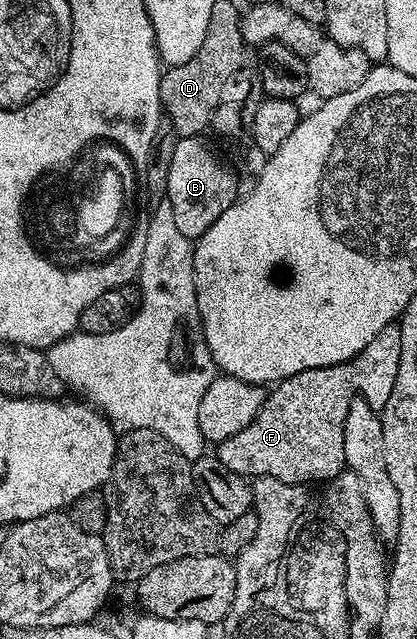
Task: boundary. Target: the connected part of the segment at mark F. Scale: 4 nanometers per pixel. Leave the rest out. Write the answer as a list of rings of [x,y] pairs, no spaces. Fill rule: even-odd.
[[[344,365],[301,370],[301,374],[280,380],[266,393],[257,418],[253,418],[245,430],[240,430],[238,434],[233,434],[233,438],[225,438],[218,444],[219,461],[229,466],[233,474],[244,478],[268,476],[286,484],[304,486],[315,482],[311,480],[334,480],[345,468],[345,414],[349,414],[349,406],[356,396],[356,391],[350,386],[350,374]]]

